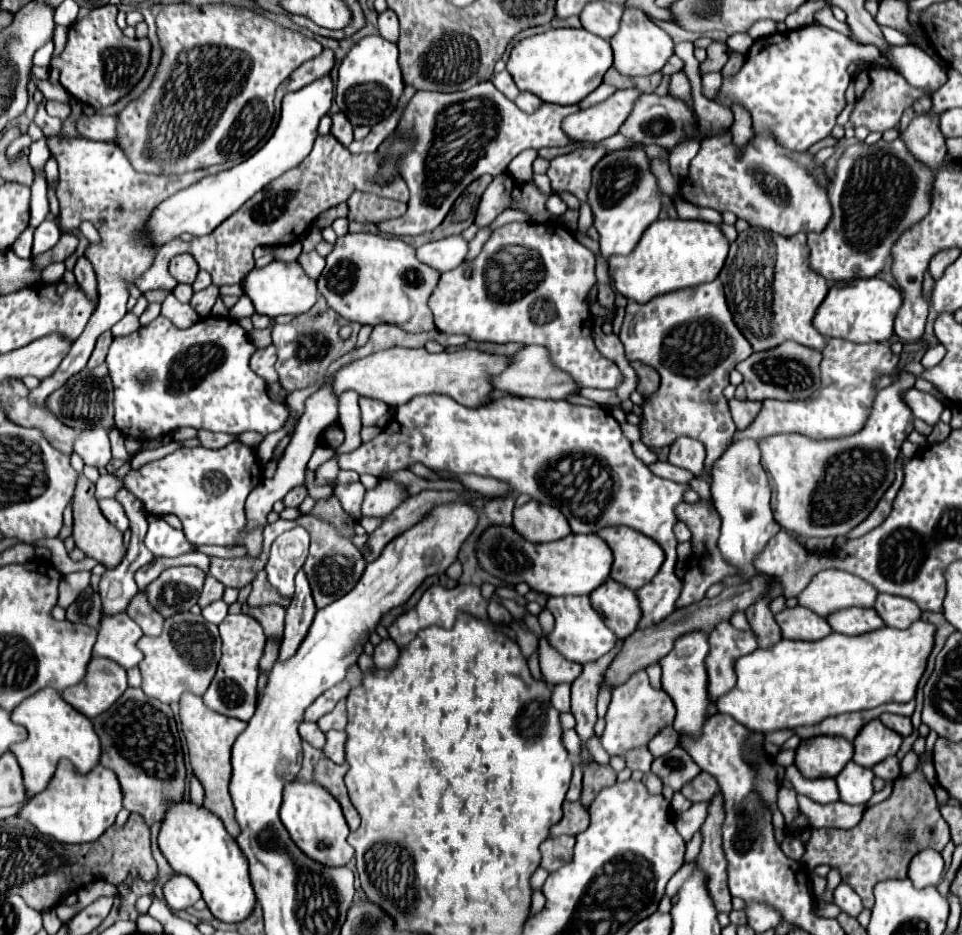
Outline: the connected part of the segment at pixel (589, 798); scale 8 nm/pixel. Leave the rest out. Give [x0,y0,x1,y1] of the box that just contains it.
[581,763,617,807]

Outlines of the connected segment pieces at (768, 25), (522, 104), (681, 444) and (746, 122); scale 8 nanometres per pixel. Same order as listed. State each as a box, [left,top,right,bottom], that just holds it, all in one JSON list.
[[747,19,775,39],[515,91,543,113],[669,437,705,477],[733,107,755,147]]

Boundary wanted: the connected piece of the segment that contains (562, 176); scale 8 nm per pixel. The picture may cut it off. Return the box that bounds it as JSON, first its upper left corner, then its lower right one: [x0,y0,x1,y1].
[547,149,607,201]

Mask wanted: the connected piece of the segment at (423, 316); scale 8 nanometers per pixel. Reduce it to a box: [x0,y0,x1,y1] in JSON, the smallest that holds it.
[317,233,441,333]

